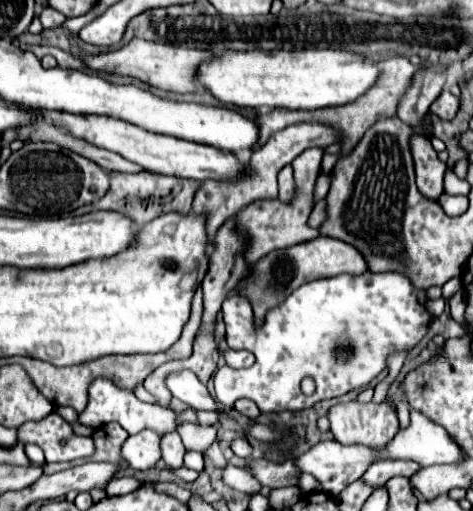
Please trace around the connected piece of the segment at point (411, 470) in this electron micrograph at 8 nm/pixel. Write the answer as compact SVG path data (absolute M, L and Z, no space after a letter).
M375 460L369 470L363 474L363 480L369 486L383 486L387 480L395 478L395 476L413 476L419 470L419 466L415 462L407 462L407 460Z

